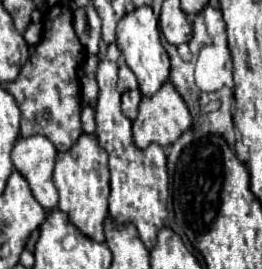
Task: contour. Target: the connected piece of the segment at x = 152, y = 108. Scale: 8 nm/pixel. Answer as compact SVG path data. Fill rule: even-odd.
M165 83L153 97L143 97L139 105L139 115L133 121L133 139L139 149L147 149L151 143L157 143L161 147L173 145L185 131L191 129L191 115L187 105L183 103L181 95L175 91L171 83Z

